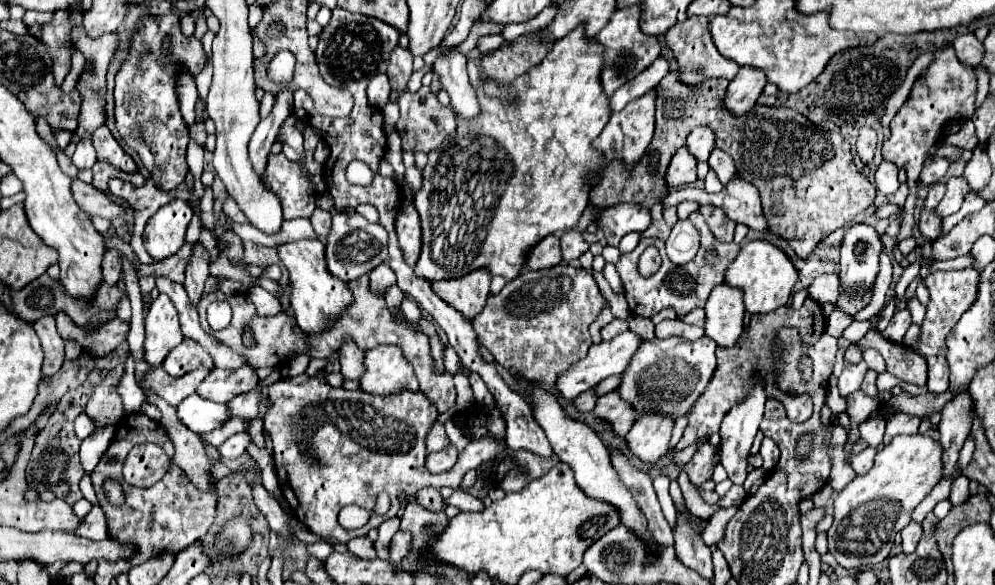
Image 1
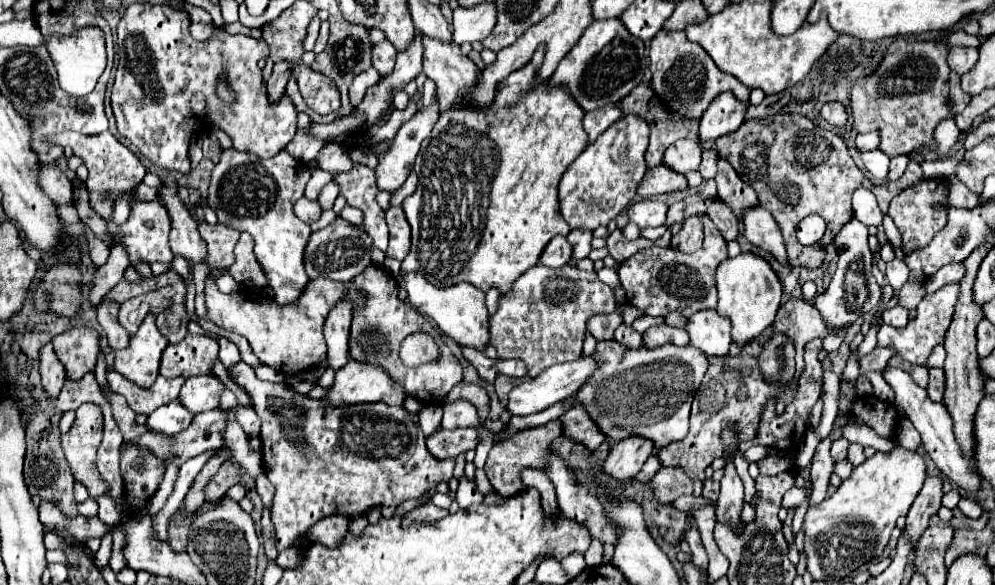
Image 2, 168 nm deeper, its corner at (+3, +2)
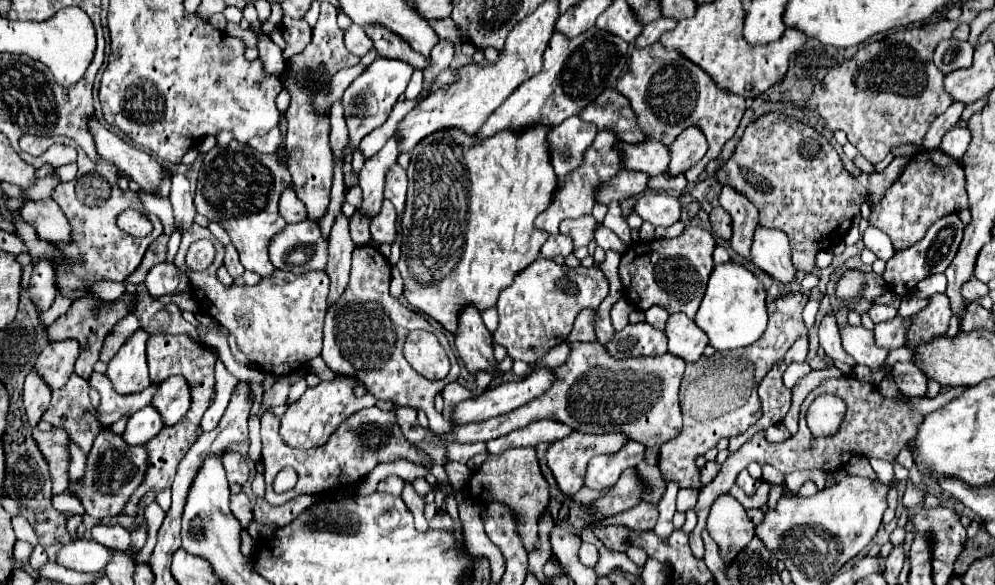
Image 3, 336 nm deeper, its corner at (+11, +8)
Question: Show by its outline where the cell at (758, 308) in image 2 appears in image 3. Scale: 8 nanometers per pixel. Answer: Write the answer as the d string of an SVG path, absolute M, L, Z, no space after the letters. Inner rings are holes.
M734 260L718 264L710 274L704 300L694 320L708 334L710 346L714 346L716 350L734 350L750 346L766 330L766 288L760 278L754 272L746 270L742 264Z

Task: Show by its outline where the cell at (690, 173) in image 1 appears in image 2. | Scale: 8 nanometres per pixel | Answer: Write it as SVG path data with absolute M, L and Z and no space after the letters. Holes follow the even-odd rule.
M660 164L656 168L650 168L644 174L640 188L638 188L638 196L652 198L652 196L658 196L658 194L676 192L676 190L686 190L686 178Z

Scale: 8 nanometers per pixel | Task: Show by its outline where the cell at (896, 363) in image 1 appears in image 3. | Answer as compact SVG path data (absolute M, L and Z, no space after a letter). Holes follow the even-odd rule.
M896 362L894 368L894 380L902 394L906 396L924 396L926 394L926 374L912 362Z

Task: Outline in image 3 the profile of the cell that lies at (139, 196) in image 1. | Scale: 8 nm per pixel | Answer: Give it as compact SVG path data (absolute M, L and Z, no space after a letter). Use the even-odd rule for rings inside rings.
M176 230L169 239L168 242L168 252L166 256L166 262L170 262L172 264L172 260L174 260L176 253L178 251L182 234L179 230Z

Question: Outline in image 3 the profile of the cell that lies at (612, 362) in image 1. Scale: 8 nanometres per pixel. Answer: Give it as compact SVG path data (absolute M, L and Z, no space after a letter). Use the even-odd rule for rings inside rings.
M540 368L522 380L496 384L480 396L460 402L454 408L454 422L482 422L486 418L512 412L544 394L554 382L556 374L550 368Z

